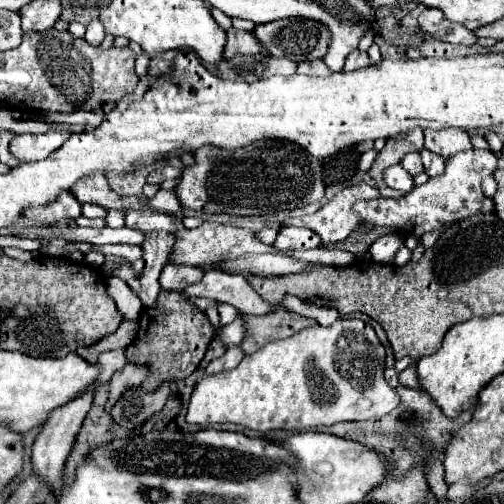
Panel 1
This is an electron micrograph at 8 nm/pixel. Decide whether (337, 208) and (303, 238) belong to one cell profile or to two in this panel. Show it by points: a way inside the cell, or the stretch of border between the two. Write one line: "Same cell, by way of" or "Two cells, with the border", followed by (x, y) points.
Two cells, with the border (281, 225), (284, 227), (294, 226), (299, 228), (305, 227), (311, 229), (314, 233), (317, 233), (321, 237), (322, 245)

